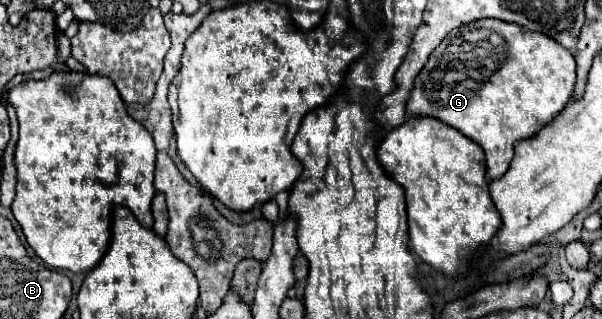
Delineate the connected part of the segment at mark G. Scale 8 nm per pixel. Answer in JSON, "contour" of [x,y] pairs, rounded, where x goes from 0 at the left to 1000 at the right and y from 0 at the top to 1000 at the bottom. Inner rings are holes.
{"contour":[[[797,60],[754,91],[714,172],[708,210],[694,229],[684,304],[678,317],[678,354],[714,361],[791,442],[807,480],[811,555],[834,555],[850,505],[854,448],[877,436],[910,392],[950,310],[957,266],[957,191],[944,154],[907,116],[904,103],[870,97],[864,78]]]}

